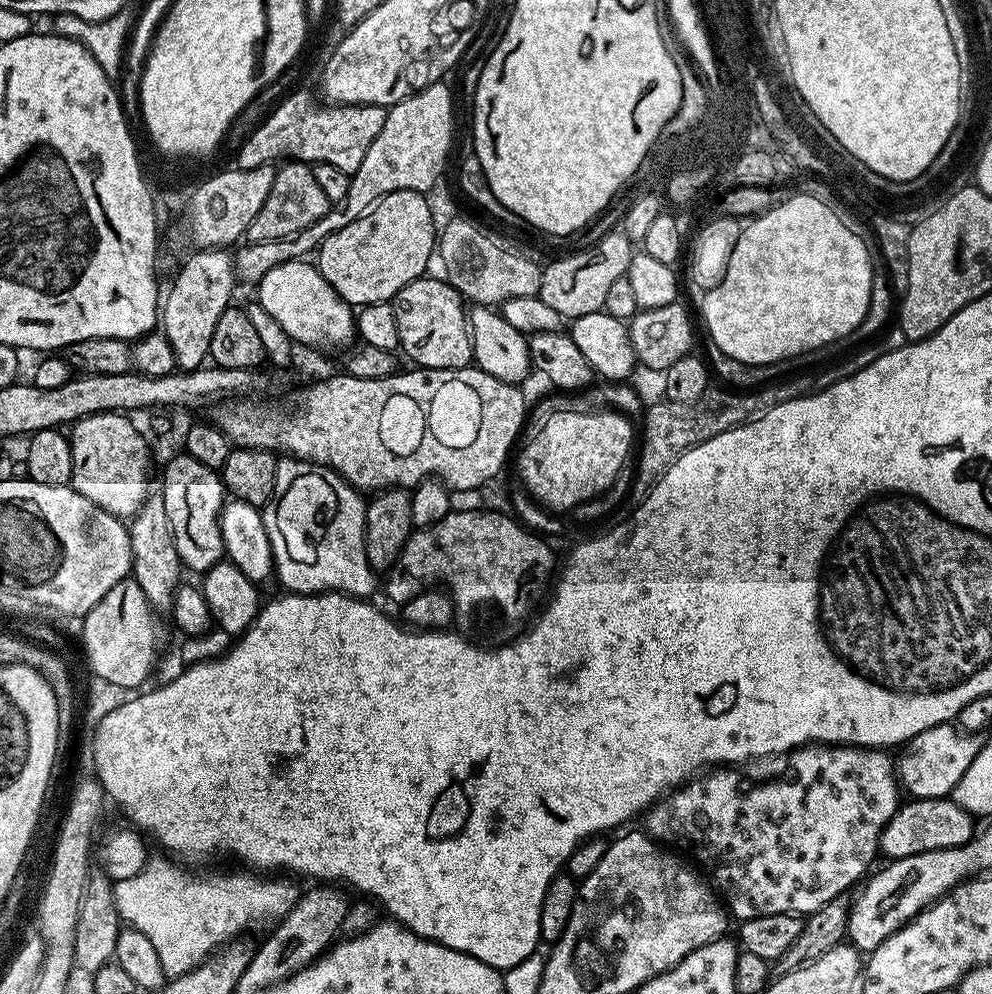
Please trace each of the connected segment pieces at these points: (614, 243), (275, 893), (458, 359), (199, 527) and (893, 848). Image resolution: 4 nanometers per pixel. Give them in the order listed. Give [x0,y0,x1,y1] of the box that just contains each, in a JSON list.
[[539,230,633,318],[114,859,302,978],[394,274,473,368],[164,454,226,574],[879,798,974,861]]

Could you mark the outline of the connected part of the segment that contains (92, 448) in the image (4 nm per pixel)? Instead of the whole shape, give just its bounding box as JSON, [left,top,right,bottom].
[70,412,150,518]

